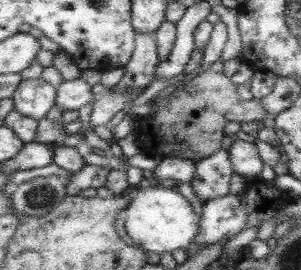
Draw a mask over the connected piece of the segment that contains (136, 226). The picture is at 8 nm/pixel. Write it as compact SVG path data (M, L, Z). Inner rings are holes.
M146 183L130 191L133 194L130 206L125 210L124 228L132 241L144 252L165 254L174 250L187 251L202 234L202 215L199 216L191 202L179 192L163 189L154 183Z

